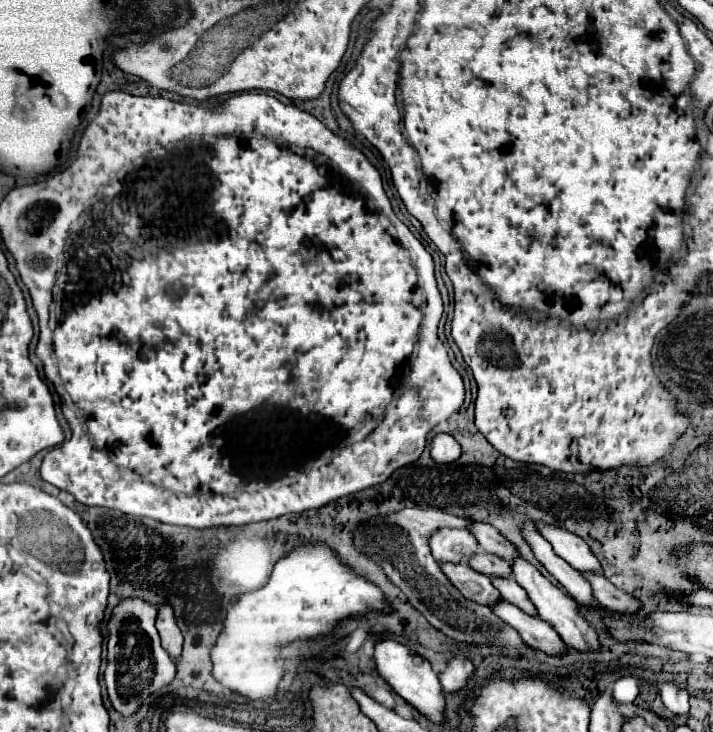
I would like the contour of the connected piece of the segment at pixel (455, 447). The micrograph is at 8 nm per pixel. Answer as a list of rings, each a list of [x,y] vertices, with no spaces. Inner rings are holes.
[[[437,434],[431,446],[431,456],[437,464],[453,464],[461,456],[461,446],[451,434]]]

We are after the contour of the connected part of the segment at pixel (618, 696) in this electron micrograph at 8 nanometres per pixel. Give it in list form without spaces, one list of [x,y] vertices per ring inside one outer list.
[[[623,676],[613,684],[613,702],[617,704],[631,704],[639,694],[639,682],[633,676]]]

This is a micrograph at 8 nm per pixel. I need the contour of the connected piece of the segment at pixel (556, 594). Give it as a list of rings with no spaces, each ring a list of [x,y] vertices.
[[[517,554],[517,556],[511,560],[511,566],[513,566],[513,576],[515,576],[515,580],[517,580],[521,586],[525,586],[529,598],[531,598],[533,604],[537,606],[539,618],[545,620],[545,622],[549,622],[549,624],[557,630],[557,634],[563,638],[563,642],[565,642],[567,646],[571,646],[571,648],[575,648],[575,650],[579,650],[579,652],[599,652],[599,650],[601,650],[601,642],[599,642],[599,636],[597,636],[595,626],[579,614],[577,602],[575,602],[573,598],[569,598],[569,596],[563,594],[557,586],[553,586],[547,578],[543,578],[543,574],[541,574],[535,566],[531,566],[525,558],[521,558],[521,554]]]

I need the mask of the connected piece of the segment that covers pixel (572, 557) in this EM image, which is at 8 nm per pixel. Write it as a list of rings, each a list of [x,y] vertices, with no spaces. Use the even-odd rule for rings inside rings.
[[[537,522],[537,528],[541,530],[541,534],[545,534],[545,540],[551,542],[553,550],[573,568],[589,574],[603,574],[601,562],[593,556],[591,548],[579,536],[545,522]]]

